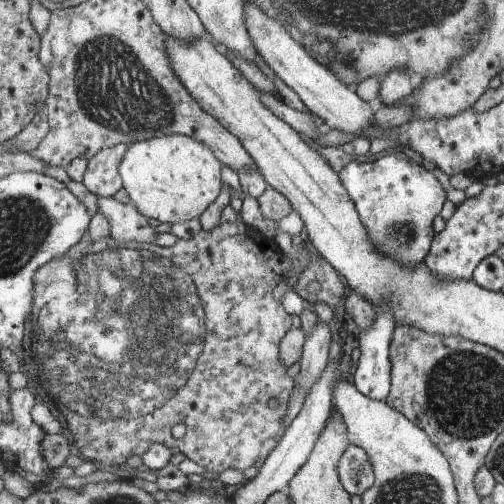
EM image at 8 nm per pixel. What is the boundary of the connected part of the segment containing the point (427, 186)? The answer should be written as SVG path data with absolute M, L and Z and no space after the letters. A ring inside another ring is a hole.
M397 149L383 152L371 163L357 159L345 164L339 176L358 207L375 250L405 268L423 263L434 239L431 220L439 214L441 204L445 202L445 192L437 178L423 170L421 164L404 160Z

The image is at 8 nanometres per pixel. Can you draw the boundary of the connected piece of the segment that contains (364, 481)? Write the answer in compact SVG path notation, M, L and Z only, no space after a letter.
M350 445L339 460L339 476L352 496L363 495L375 485L370 455L358 445Z

